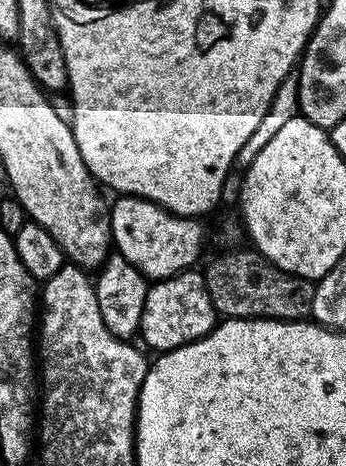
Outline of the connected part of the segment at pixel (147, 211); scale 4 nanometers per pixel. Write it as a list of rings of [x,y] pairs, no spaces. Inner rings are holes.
[[[118,196],[110,206],[110,237],[113,249],[148,280],[161,280],[189,270],[202,254],[206,230],[197,218],[185,218],[168,212],[143,198]]]

